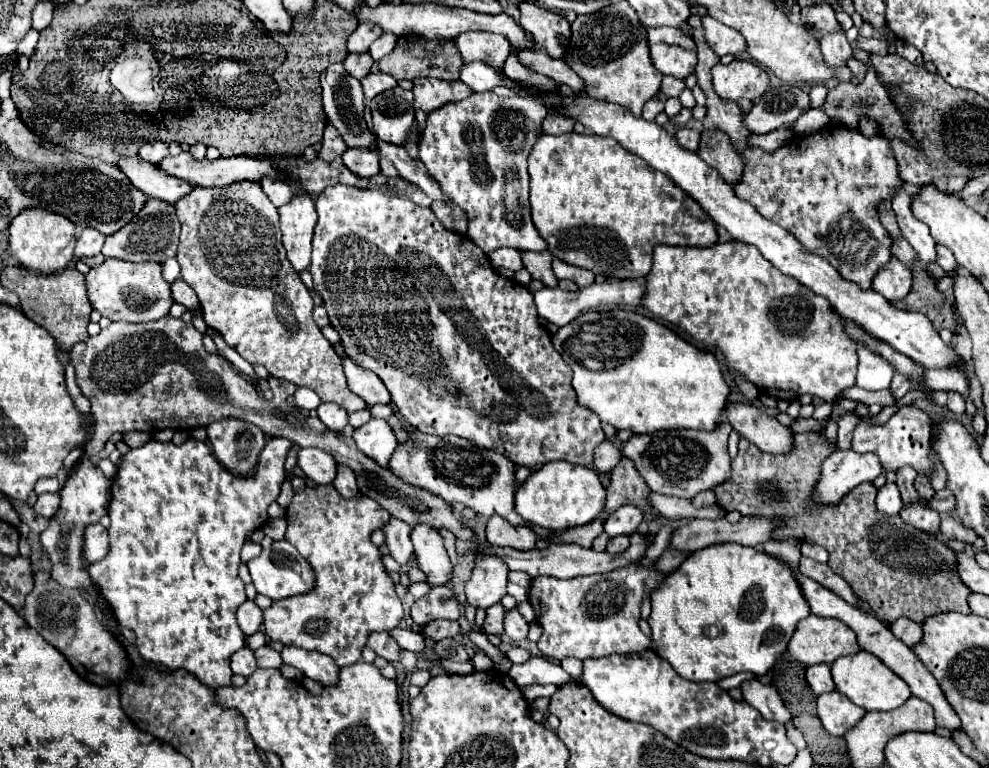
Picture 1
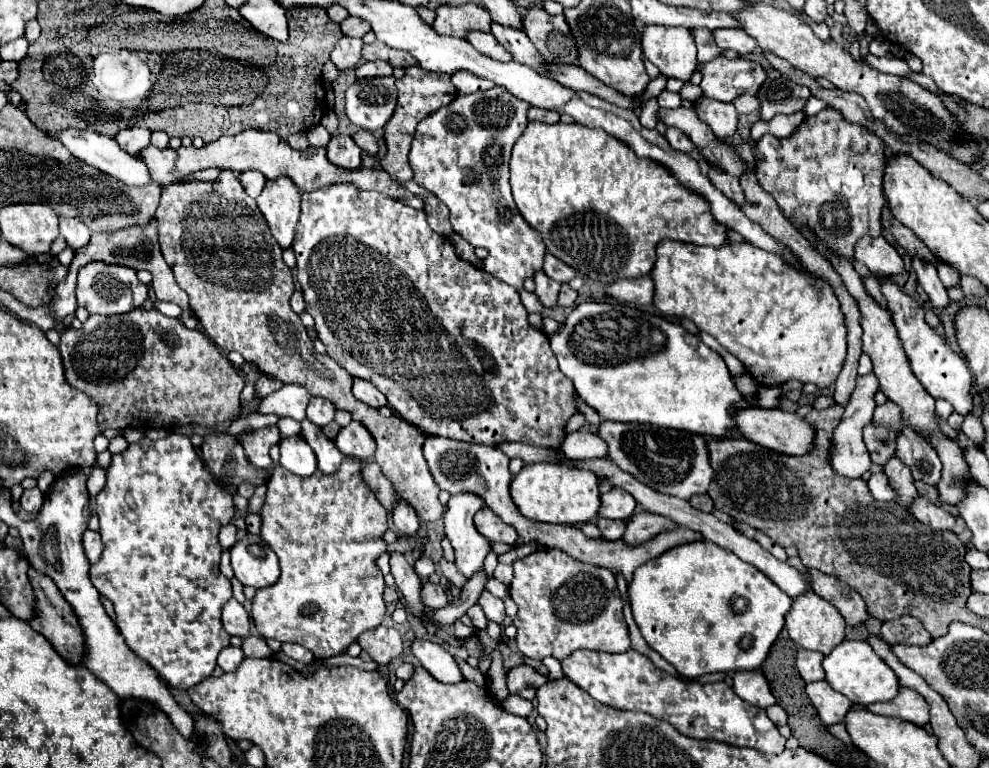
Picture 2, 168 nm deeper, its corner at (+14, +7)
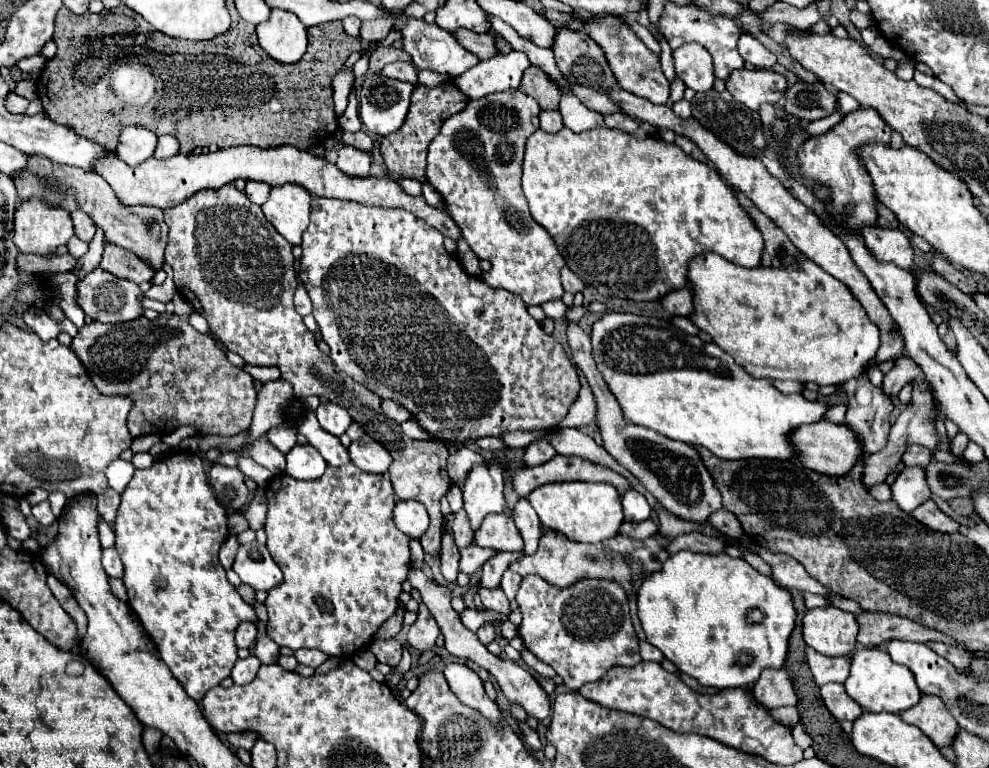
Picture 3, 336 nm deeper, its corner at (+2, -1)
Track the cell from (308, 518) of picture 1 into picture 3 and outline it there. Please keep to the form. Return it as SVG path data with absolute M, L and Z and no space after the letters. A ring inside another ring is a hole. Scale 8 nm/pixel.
M348 463L346 467L328 467L324 471L324 475L320 479L314 481L298 481L292 479L290 475L282 473L270 479L270 483L266 485L266 499L268 499L268 515L266 515L266 525L264 531L268 535L268 551L272 555L272 559L278 563L278 567L284 573L284 581L268 591L266 597L266 607L268 607L268 637L274 639L280 647L290 647L292 651L308 647L308 649L320 649L330 657L352 657L356 651L360 651L364 645L368 647L376 635L376 631L380 629L380 625L390 619L396 609L398 609L398 595L402 593L402 583L406 581L408 569L410 569L410 537L404 535L402 531L396 529L394 521L392 521L392 509L394 509L394 491L390 485L390 479L386 479L384 475L376 475L376 473L366 473L360 471L358 467L354 467L352 463Z

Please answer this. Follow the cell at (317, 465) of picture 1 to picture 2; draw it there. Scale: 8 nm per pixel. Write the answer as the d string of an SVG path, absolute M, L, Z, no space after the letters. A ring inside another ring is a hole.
M288 437L280 441L280 465L294 475L312 475L316 471L316 455L302 437Z

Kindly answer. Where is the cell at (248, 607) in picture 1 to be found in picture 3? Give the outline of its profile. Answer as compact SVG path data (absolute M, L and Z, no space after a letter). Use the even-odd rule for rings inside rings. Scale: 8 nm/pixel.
M242 623L238 629L236 629L236 645L238 647L246 647L246 649L252 649L254 647L254 641L256 641L256 635L258 635L258 629L254 623Z

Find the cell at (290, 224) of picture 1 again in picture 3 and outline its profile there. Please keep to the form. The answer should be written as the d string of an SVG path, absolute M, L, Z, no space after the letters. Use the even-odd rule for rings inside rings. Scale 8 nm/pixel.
M288 183L282 187L272 187L262 211L280 235L284 235L292 245L300 245L302 233L308 227L310 201L312 195L306 189Z

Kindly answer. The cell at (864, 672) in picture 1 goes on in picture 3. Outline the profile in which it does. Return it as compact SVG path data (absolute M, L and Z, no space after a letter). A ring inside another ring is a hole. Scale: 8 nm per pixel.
M862 649L852 657L850 677L846 679L846 691L848 695L864 709L872 713L888 711L888 713L902 713L910 707L914 707L922 693L918 691L918 685L914 683L914 675L906 671L900 663L894 663L886 651L880 649Z

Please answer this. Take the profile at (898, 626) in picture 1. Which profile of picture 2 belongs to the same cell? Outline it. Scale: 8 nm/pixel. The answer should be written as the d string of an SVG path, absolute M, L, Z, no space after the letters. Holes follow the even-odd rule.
M902 615L894 621L884 621L880 635L890 645L908 643L908 645L926 645L930 643L930 633L922 627L922 623L910 615Z

